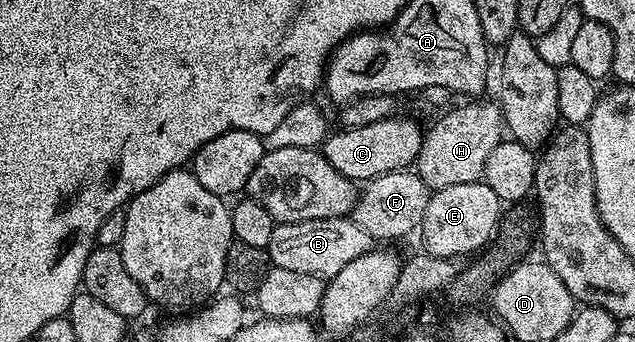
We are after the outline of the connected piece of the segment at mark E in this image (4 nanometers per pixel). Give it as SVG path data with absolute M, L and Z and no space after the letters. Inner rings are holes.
M480 180L435 189L429 195L426 214L418 229L418 236L424 239L423 251L442 258L468 258L479 253L497 235L502 220L500 208L502 201L498 194L494 194L494 190Z

